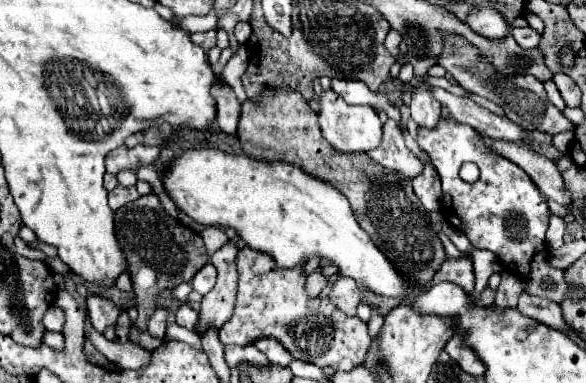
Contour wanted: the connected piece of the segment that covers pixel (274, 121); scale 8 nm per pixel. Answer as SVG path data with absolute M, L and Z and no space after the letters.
M265 88L261 104L247 100L243 104L237 138L247 156L267 162L295 164L307 174L333 184L333 188L349 198L357 222L369 234L373 244L385 252L405 278L415 280L417 286L429 284L447 258L427 210L413 194L411 180L381 168L381 164L371 160L367 154L345 156L343 152L329 148L327 140L321 136L317 114L309 104L305 104L305 100L301 100L301 96L297 96L297 92L273 92L271 88Z

